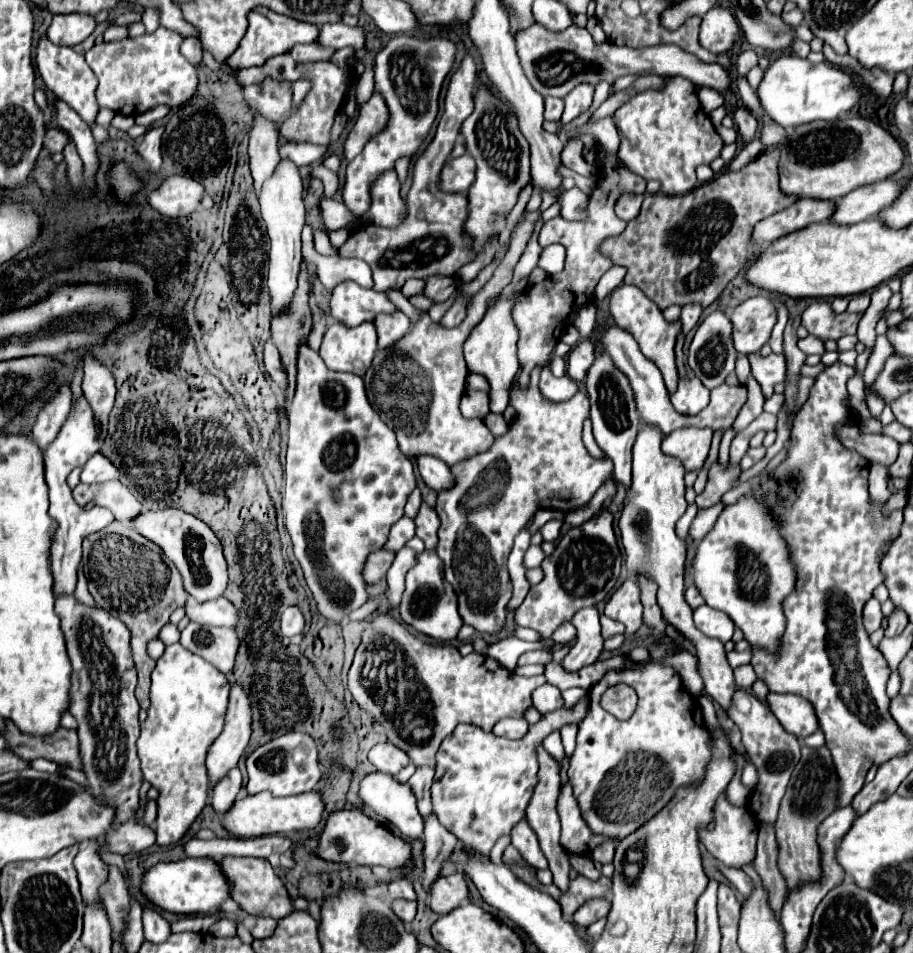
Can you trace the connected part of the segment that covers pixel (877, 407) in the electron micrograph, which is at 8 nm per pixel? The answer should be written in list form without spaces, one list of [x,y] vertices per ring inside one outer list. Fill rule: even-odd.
[[[870,388],[870,390],[868,390],[868,400],[866,400],[866,402],[868,402],[868,408],[870,408],[870,412],[872,412],[876,418],[880,416],[882,408],[886,406],[886,402],[882,400],[882,396],[880,396],[880,394],[878,394],[874,388]]]

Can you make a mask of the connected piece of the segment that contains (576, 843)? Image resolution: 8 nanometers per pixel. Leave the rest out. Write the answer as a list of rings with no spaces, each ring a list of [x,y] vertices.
[[[566,782],[560,788],[560,796],[558,796],[556,810],[558,810],[558,816],[560,816],[560,824],[562,824],[560,844],[568,852],[572,852],[572,854],[590,854],[596,846],[600,846],[606,840],[618,842],[616,838],[606,838],[606,836],[594,834],[588,828],[588,824],[584,822],[584,818],[580,814],[580,808],[576,804],[576,798],[572,796],[570,782]]]

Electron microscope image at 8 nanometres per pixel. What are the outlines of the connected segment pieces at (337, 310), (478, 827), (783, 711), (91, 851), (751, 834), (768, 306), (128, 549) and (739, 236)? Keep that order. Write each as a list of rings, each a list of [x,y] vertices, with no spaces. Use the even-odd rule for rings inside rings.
[[[342,282],[334,288],[330,300],[332,318],[346,326],[362,322],[374,322],[378,314],[392,314],[398,308],[388,300],[386,294],[362,288],[354,282]]]
[[[582,698],[574,710],[560,708],[550,712],[548,716],[542,716],[538,724],[530,726],[528,734],[520,740],[500,738],[472,724],[460,724],[454,728],[452,736],[444,738],[436,754],[432,806],[438,820],[456,834],[460,846],[488,856],[498,836],[510,834],[514,824],[526,816],[526,806],[538,782],[536,744],[540,744],[552,730],[560,730],[564,724],[578,724],[588,706],[589,701]]]
[[[768,694],[768,704],[780,724],[798,738],[806,738],[818,730],[818,720],[814,708],[808,700],[796,694]]]
[[[88,840],[74,858],[74,868],[78,872],[82,898],[86,904],[100,900],[100,884],[106,880],[106,864],[98,856],[98,840]]]
[[[720,796],[714,808],[714,828],[700,832],[700,842],[708,848],[708,852],[728,868],[742,868],[750,864],[756,856],[756,836],[758,828],[754,828],[754,818],[750,812],[736,808],[728,802],[726,796]]]
[[[748,298],[730,314],[732,320],[732,342],[736,352],[752,354],[758,352],[770,338],[776,324],[776,308],[764,298]]]
[[[112,522],[100,532],[88,534],[82,542],[82,564],[86,568],[86,576],[96,584],[102,598],[112,606],[112,612],[118,620],[122,620],[130,630],[132,644],[132,660],[138,672],[136,700],[142,710],[150,706],[148,690],[150,690],[150,674],[156,666],[146,652],[148,640],[158,638],[160,628],[168,622],[170,614],[186,604],[186,590],[182,586],[180,572],[172,564],[170,558],[164,556],[160,546],[152,544],[148,538],[138,536],[126,524]]]
[[[764,150],[752,164],[744,166],[742,170],[726,170],[712,182],[706,182],[684,196],[646,196],[644,208],[638,218],[634,218],[634,224],[628,222],[620,236],[604,240],[604,244],[600,246],[600,254],[608,256],[614,264],[626,266],[626,284],[638,286],[662,310],[672,304],[684,306],[692,302],[700,302],[702,308],[710,306],[720,296],[724,286],[736,274],[740,274],[752,258],[754,252],[750,234],[754,224],[796,202],[794,196],[784,196],[778,188],[778,160],[780,150]]]

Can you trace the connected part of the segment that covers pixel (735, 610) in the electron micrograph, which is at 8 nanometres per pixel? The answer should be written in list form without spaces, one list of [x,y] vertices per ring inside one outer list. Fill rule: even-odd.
[[[748,494],[736,504],[726,506],[712,532],[698,544],[692,578],[706,604],[726,612],[752,646],[764,646],[770,652],[778,648],[786,628],[782,600],[794,588],[796,570],[780,538],[776,520],[762,502]]]

